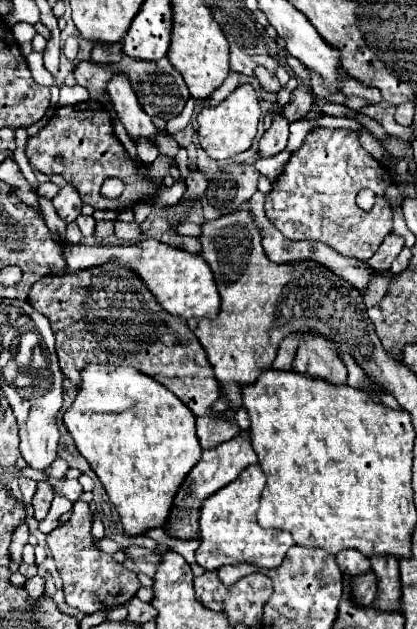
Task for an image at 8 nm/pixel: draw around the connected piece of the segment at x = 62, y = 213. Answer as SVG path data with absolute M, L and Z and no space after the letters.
M65 185L57 197L53 199L53 207L57 211L57 215L65 221L65 223L71 223L75 221L79 215L81 215L81 197L77 195L77 191L73 189L73 185Z

